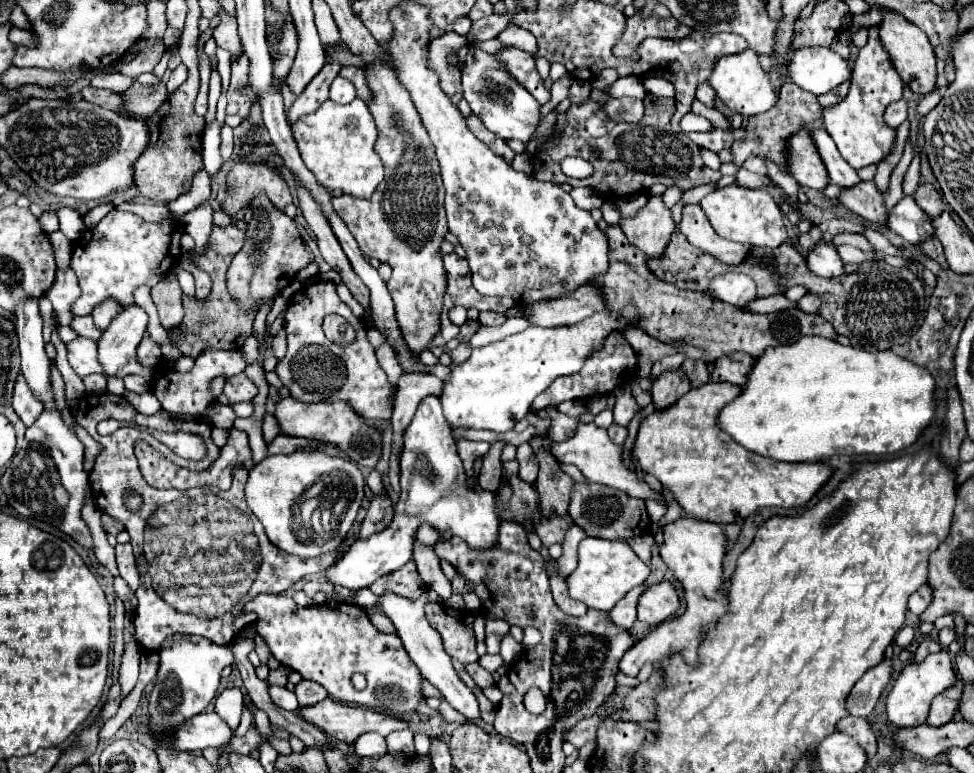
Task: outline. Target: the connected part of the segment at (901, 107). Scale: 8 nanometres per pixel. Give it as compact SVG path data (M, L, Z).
M898 100L898 102L892 102L888 108L886 108L886 114L884 114L884 122L892 128L898 128L904 120L908 118L908 102L906 100Z

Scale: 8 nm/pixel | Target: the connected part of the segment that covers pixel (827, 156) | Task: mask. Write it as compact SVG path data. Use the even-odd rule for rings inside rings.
M820 130L820 132L810 132L816 146L818 146L818 152L828 168L828 174L830 174L830 180L840 186L840 188L852 188L860 182L860 176L856 174L856 170L840 156L836 144L830 140L828 132Z

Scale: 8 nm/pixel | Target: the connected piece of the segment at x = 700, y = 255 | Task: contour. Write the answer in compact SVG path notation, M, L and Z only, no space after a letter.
M672 232L662 258L646 256L646 264L658 280L702 292L708 288L708 280L724 272L724 264L720 260L688 244L680 232Z

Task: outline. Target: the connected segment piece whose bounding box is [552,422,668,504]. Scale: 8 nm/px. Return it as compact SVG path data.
M578 424L578 430L576 430L576 436L566 440L566 442L554 442L552 444L552 454L558 462L564 462L564 464L574 464L580 468L580 472L590 480L590 482L598 482L598 484L606 484L610 488L616 488L620 492L626 492L628 496L632 498L642 498L642 500L656 500L656 502L664 502L668 504L668 500L652 490L648 484L644 484L638 474L626 466L622 462L622 452L624 452L624 446L622 444L614 444L610 438L608 438L608 432L598 428L596 424Z

